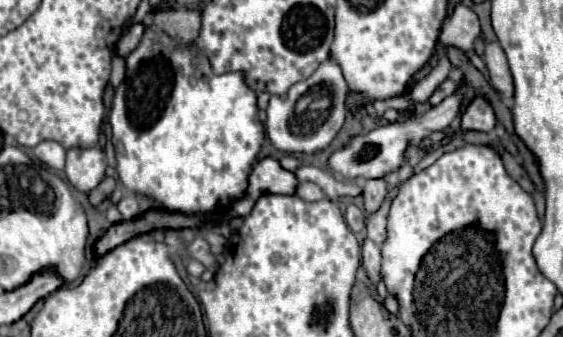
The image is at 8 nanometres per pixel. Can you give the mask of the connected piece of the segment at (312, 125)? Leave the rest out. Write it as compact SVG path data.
M325 61L317 71L299 83L295 83L287 97L273 95L267 107L265 131L273 147L285 153L315 153L325 149L337 131L343 127L347 117L347 97L349 87L341 73L341 67L335 61Z

